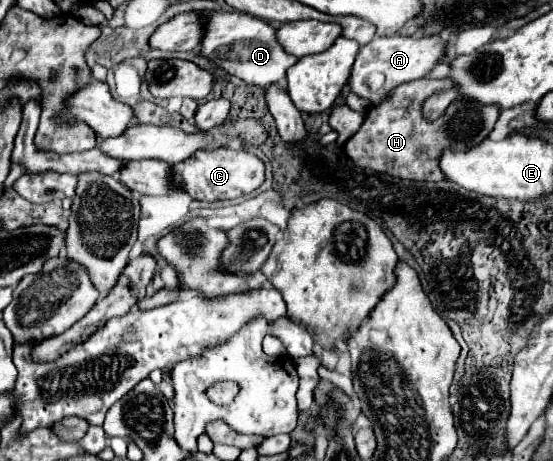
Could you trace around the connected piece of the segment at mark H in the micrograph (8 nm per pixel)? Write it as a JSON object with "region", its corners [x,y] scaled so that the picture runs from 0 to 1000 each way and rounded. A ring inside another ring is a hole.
{"region":[[[754,171],[711,193],[707,210],[685,228],[675,228],[660,245],[660,262],[649,284],[620,315],[624,336],[649,362],[671,367],[682,375],[703,375],[722,388],[747,393],[797,393],[805,380],[797,375],[794,345],[805,323],[841,328],[855,315],[866,315],[892,284],[895,262],[902,254],[899,228],[870,228],[859,219],[830,215],[823,219],[805,254],[790,262],[772,262],[761,249],[761,228],[769,210],[783,202],[819,193],[819,176],[812,171]]]}

